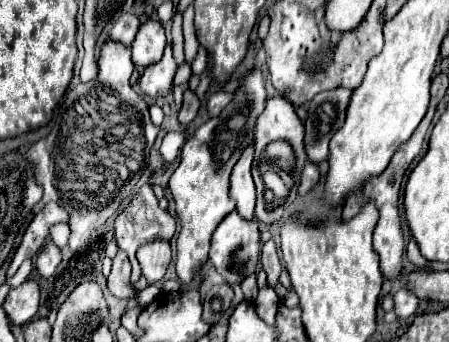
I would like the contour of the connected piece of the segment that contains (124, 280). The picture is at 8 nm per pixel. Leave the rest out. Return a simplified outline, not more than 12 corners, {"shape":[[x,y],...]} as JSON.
{"shape":[[124,252],[112,260],[108,290],[116,298],[138,296],[130,284]]}

